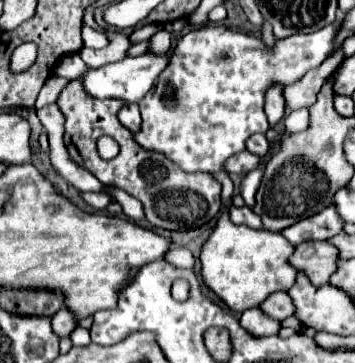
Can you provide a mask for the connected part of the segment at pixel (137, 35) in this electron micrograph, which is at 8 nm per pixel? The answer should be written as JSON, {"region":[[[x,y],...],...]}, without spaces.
{"region":[[[147,24],[147,26],[143,26],[143,28],[139,28],[139,30],[135,30],[135,32],[131,34],[131,42],[135,44],[135,42],[141,42],[141,40],[147,40],[147,38],[151,38],[159,28],[161,28],[159,24]]]}

